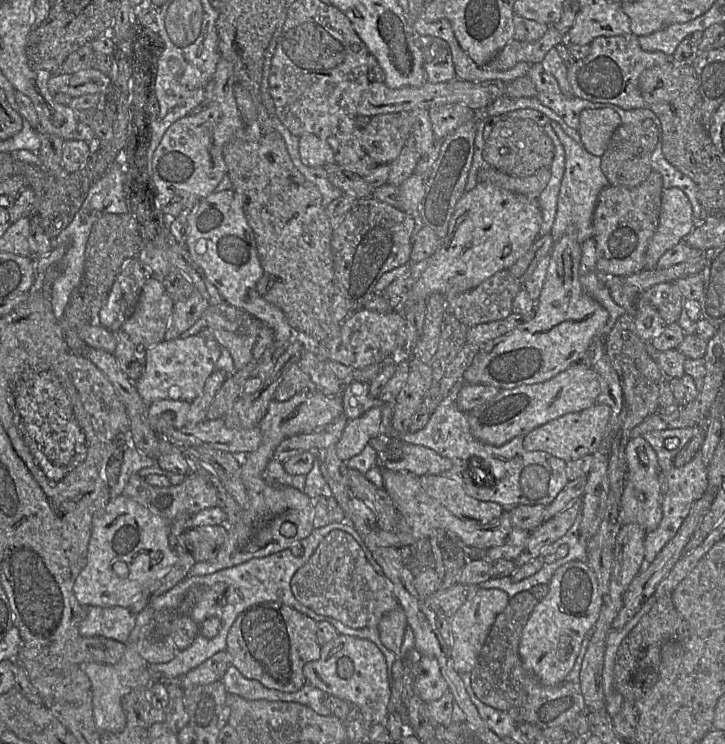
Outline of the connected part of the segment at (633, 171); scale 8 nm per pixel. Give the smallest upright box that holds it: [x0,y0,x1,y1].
[601,119,657,187]

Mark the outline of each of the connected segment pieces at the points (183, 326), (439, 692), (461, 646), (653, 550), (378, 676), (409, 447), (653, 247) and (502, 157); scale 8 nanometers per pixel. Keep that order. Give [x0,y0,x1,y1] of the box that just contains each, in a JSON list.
[[164,289,209,340],[414,654,449,702],[449,588,510,674],[642,427,708,570],[303,634,391,725],[369,433,452,476],[644,188,696,269],[483,120,554,177]]

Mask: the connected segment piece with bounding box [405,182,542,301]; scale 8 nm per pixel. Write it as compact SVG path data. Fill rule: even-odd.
M478 182L473 189L466 191L456 204L445 238L435 253L427 259L428 265L405 294L406 300L426 300L433 293L440 293L445 298L454 297L477 287L496 272L509 269L539 237L541 223L538 198L508 191L491 182Z

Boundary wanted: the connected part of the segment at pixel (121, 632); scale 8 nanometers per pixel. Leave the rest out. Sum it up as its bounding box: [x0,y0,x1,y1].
[79,606,136,643]

